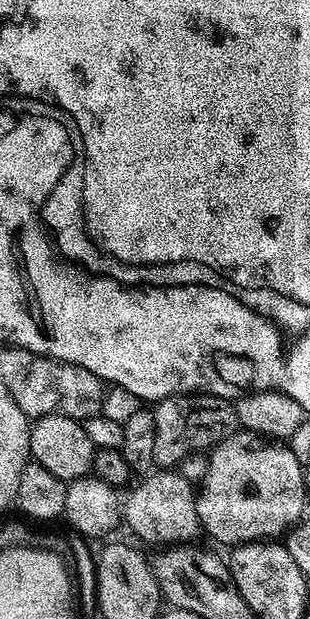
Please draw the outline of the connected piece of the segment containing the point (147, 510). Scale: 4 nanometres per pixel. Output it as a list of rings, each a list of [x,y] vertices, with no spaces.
[[[157,469],[146,474],[137,488],[124,496],[123,523],[130,527],[145,543],[161,545],[189,545],[203,528],[197,512],[197,496],[194,484],[188,483],[176,470]]]

